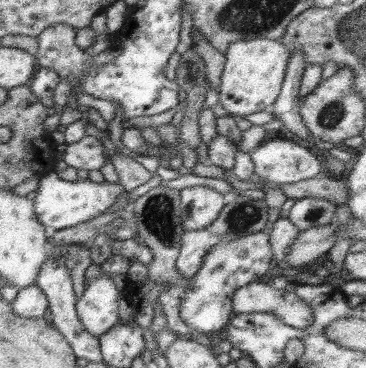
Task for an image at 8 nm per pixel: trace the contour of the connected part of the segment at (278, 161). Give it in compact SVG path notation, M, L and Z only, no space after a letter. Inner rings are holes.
M269 137L249 154L254 162L253 173L263 182L295 184L324 171L316 151L289 140Z

